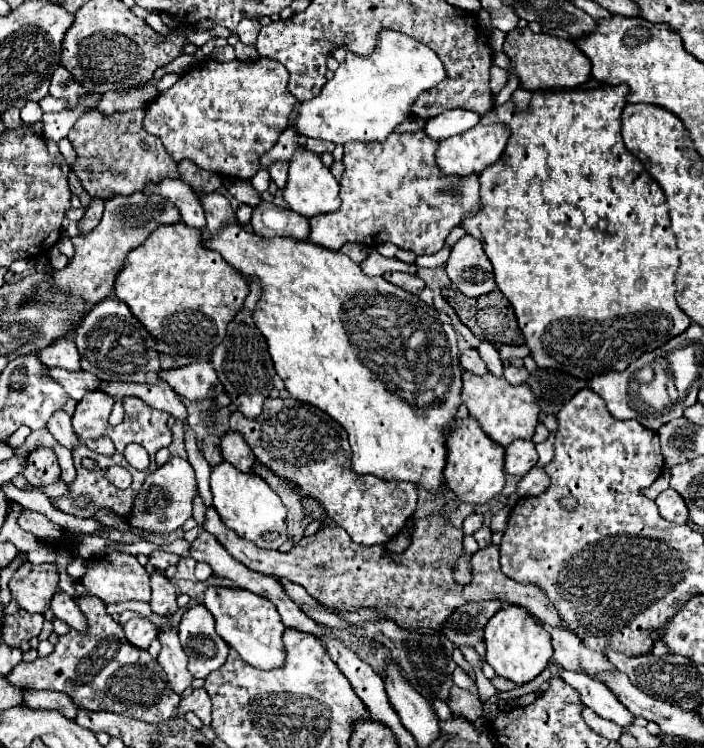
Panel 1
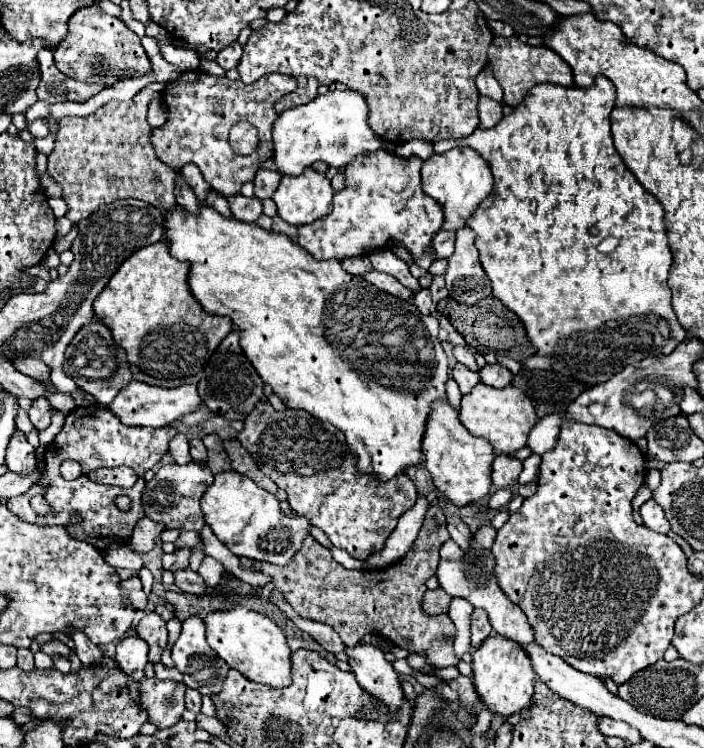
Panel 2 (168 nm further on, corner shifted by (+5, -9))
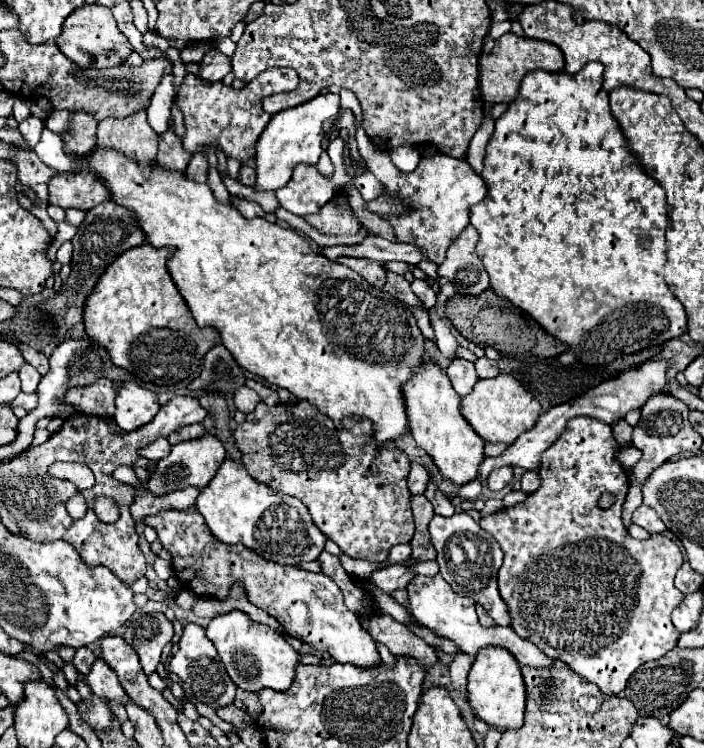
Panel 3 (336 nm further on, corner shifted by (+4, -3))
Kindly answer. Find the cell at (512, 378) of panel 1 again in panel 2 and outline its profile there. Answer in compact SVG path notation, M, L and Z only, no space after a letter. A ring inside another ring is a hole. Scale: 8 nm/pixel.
M487 364L485 368L481 368L479 376L481 376L483 384L489 384L493 388L505 388L513 380L513 374L501 364Z

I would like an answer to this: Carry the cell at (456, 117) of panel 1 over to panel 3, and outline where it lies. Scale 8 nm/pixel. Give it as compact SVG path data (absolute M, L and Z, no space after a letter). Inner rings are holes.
M402 146L402 148L396 148L392 154L390 154L394 166L400 170L400 172L414 172L418 162L420 162L420 152L418 148L410 148L410 146Z

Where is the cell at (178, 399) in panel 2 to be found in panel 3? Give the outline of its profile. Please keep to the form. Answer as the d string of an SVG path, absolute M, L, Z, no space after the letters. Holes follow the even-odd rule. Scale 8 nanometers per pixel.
M124 382L122 392L118 392L116 396L114 420L122 432L132 432L148 424L158 410L160 404L154 392L144 390L134 382Z

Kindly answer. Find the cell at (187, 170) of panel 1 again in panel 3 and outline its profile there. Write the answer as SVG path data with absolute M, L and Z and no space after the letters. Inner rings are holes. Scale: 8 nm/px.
M196 154L192 156L188 168L186 168L186 176L194 182L206 182L208 176L208 160L204 154Z

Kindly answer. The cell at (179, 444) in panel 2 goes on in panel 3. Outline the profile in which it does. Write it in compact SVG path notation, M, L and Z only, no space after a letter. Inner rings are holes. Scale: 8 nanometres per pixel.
M158 438L158 440L154 440L152 444L144 446L138 454L140 454L142 458L146 458L146 460L158 462L160 458L164 458L164 456L168 454L168 450L170 450L170 442L168 442L166 438Z

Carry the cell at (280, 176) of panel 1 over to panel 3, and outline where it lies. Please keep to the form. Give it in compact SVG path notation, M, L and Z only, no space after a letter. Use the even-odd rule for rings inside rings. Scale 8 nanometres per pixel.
M242 164L238 180L240 180L244 186L254 186L254 182L256 182L256 170L254 170L252 166L248 166L248 164Z

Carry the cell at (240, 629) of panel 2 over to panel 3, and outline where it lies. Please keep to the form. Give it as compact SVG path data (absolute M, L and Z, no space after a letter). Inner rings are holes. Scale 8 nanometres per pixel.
M232 610L228 614L212 618L206 626L206 636L216 646L218 656L236 688L246 692L260 692L262 688L284 692L292 686L300 654L286 642L280 632L272 630L270 626L250 620L250 616L240 610Z

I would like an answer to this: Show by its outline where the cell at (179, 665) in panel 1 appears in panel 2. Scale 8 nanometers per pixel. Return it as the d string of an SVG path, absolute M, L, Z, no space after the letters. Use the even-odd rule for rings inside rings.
M143 678L141 680L141 704L149 710L149 720L159 728L173 726L185 710L185 690L183 682Z

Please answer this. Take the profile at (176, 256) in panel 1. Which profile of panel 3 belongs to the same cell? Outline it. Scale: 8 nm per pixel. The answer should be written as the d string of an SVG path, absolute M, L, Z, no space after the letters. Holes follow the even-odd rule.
M142 244L138 248L132 248L130 252L124 252L122 256L118 256L118 260L114 260L114 264L110 264L110 268L106 268L102 280L98 280L98 284L92 288L84 304L84 328L88 338L108 352L112 364L138 376L142 382L156 386L174 386L192 376L198 370L204 354L220 342L216 330L198 328L194 324L186 302L174 288L174 282L170 282L170 274L166 270L166 260L170 252L174 250L156 250L150 244Z

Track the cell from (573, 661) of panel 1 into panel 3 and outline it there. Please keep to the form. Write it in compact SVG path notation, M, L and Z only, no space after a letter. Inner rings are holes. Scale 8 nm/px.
M458 512L450 518L434 516L430 520L430 536L438 552L436 562L440 566L440 574L454 588L454 592L482 604L496 624L500 626L510 624L510 616L506 612L506 604L500 600L498 582L496 582L496 572L502 566L502 550L498 542L488 532L478 528L478 522L468 512Z

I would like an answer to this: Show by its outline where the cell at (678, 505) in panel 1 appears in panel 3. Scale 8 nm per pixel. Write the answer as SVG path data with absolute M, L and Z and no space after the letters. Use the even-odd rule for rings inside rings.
M638 506L638 508L634 510L634 514L632 514L632 522L638 524L638 526L642 526L644 530L648 530L650 534L662 534L662 532L666 530L664 522L662 522L662 520L656 516L656 512L654 512L652 508L648 508L648 506Z

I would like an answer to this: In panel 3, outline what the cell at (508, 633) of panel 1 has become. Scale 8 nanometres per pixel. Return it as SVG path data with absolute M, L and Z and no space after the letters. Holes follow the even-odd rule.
M482 648L482 652L476 654L476 662L468 672L468 704L474 716L500 732L524 724L524 680L520 664L510 656L510 652L504 652L504 648Z

